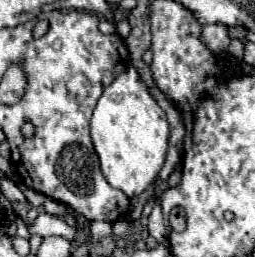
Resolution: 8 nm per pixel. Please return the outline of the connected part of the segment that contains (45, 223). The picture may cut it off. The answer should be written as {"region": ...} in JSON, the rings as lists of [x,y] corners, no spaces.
{"region":[[[41,213],[37,217],[37,221],[33,225],[29,225],[29,231],[31,233],[37,233],[41,237],[51,237],[51,235],[61,235],[65,237],[67,241],[75,241],[77,239],[77,229],[67,225],[63,219],[55,217],[55,215],[49,215],[49,213]]]}

